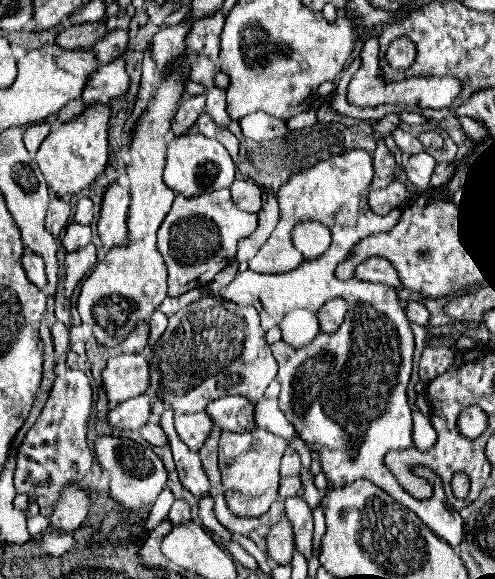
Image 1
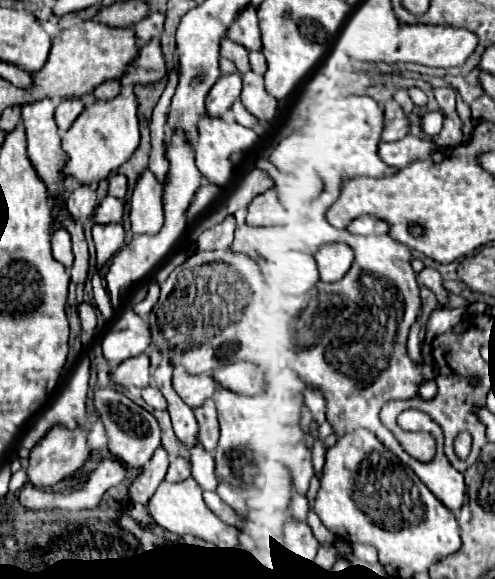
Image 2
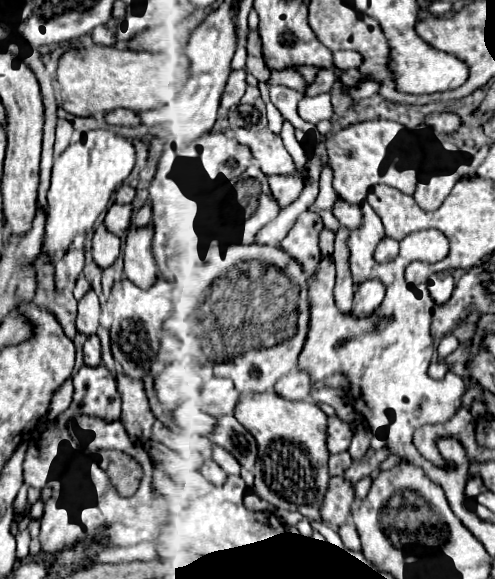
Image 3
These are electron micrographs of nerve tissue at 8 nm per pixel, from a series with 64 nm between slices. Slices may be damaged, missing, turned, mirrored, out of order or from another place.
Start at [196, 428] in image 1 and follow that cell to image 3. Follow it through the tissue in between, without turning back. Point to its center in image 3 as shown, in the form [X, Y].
[221, 399]

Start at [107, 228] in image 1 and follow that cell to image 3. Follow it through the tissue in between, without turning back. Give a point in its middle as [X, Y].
[140, 267]

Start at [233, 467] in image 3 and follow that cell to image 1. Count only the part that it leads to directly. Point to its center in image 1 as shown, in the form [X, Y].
[205, 510]

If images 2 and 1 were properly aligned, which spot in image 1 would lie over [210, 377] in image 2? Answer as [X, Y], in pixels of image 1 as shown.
[212, 411]

